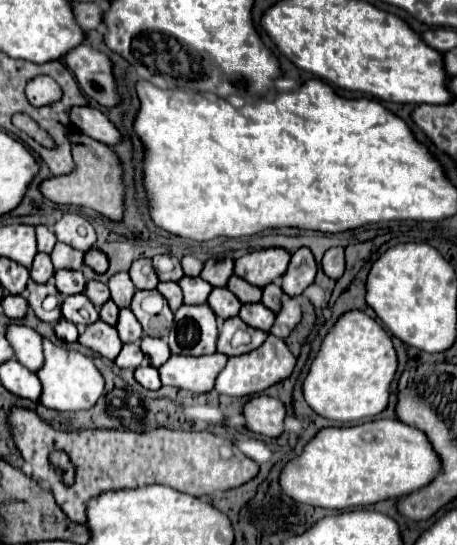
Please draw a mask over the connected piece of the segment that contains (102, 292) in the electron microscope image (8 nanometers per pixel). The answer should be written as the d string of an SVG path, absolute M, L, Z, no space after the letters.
M87 281L83 293L91 299L91 303L95 305L95 309L99 309L109 299L109 289L101 281Z

